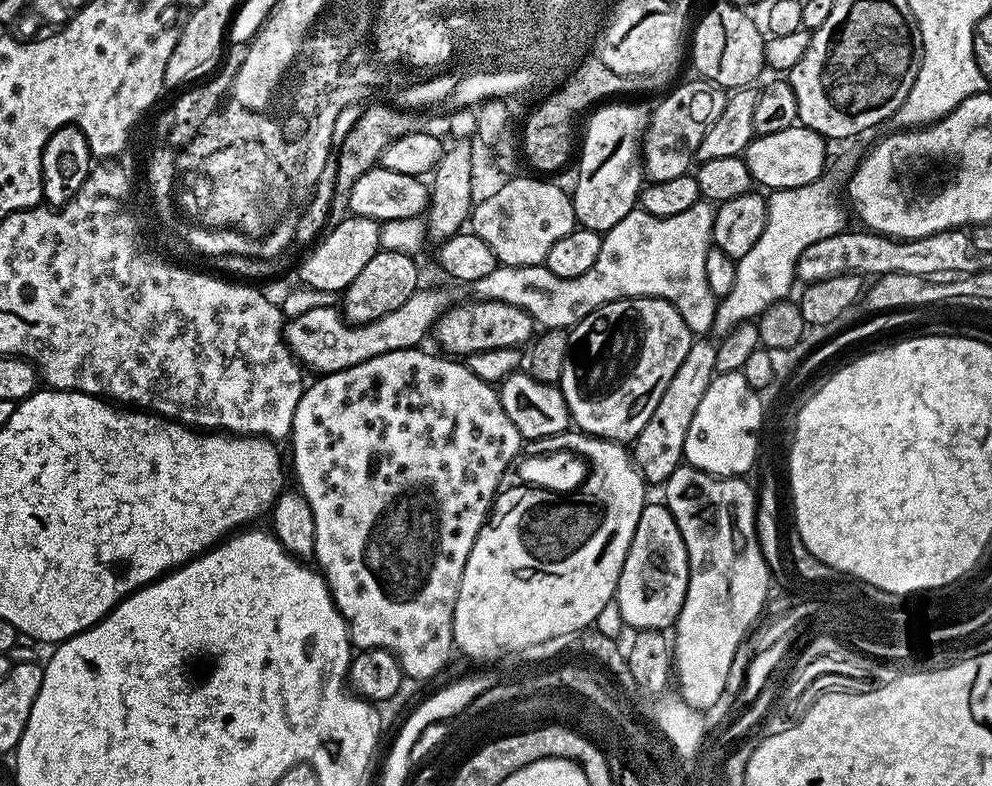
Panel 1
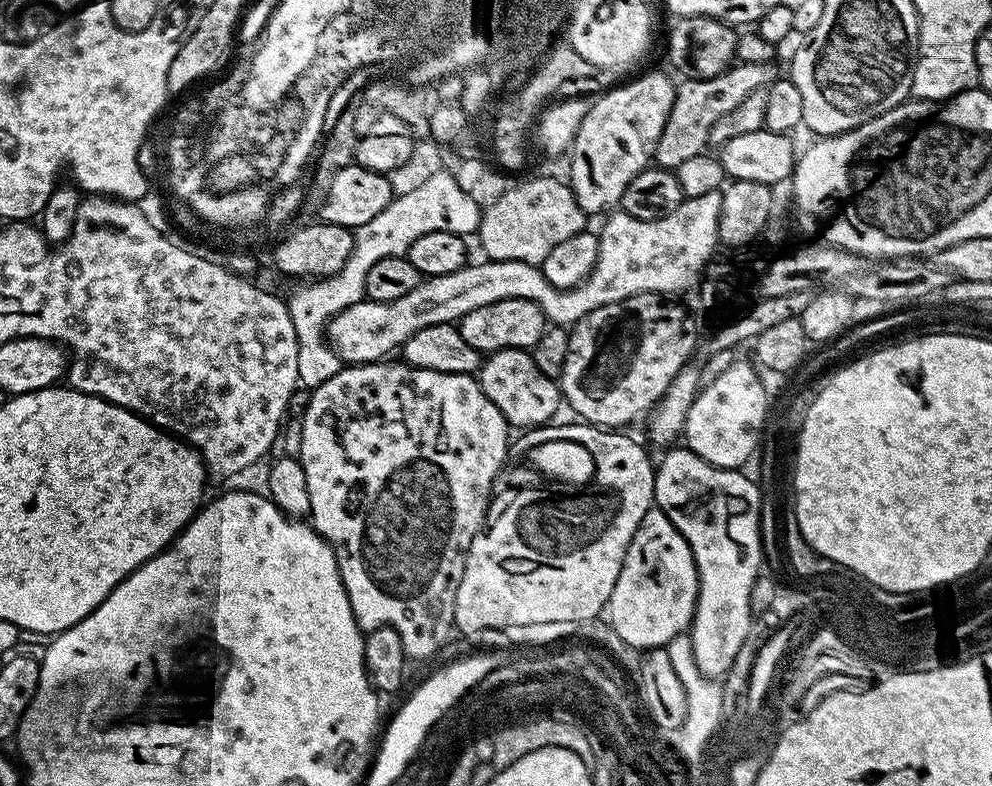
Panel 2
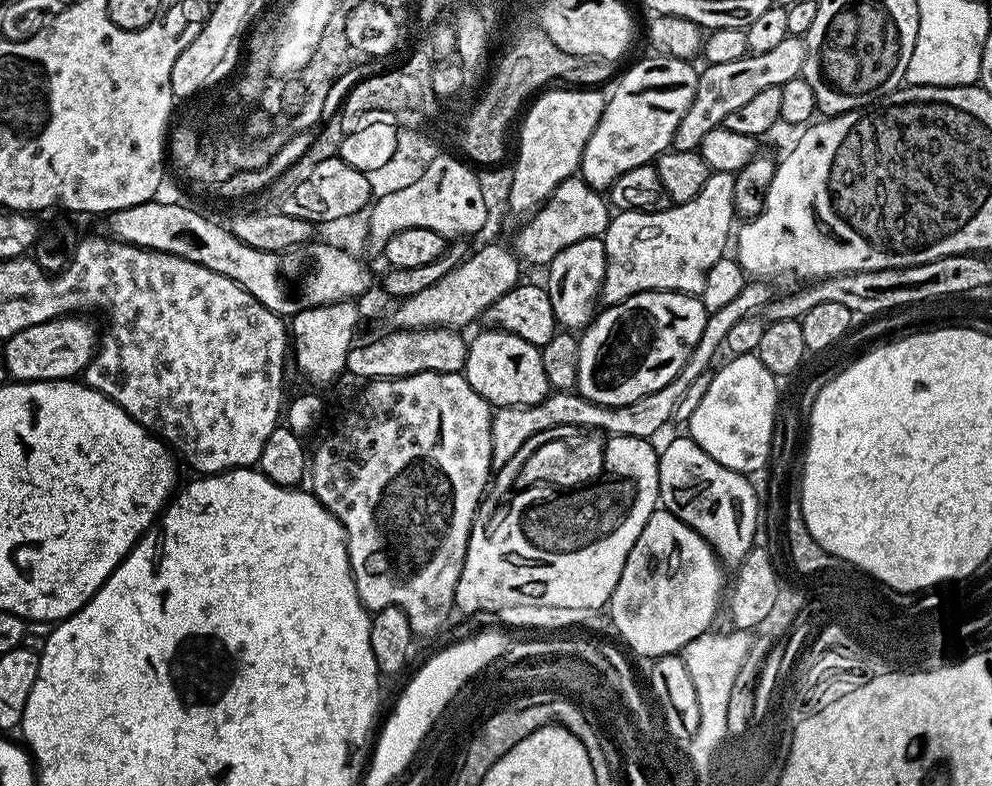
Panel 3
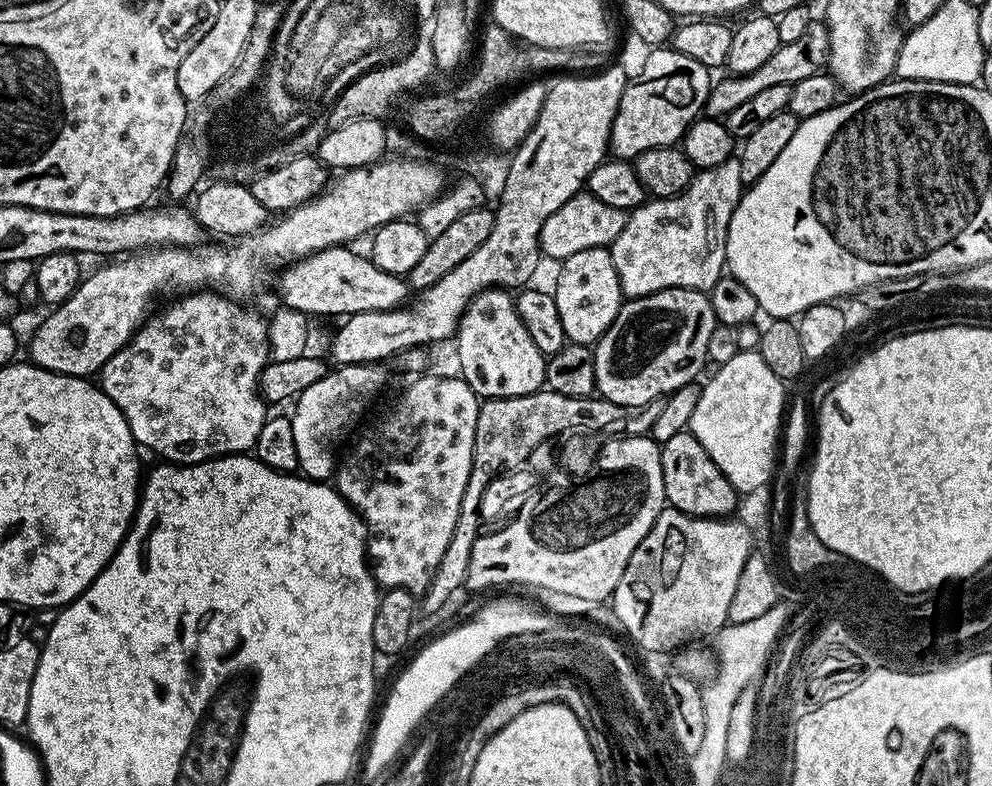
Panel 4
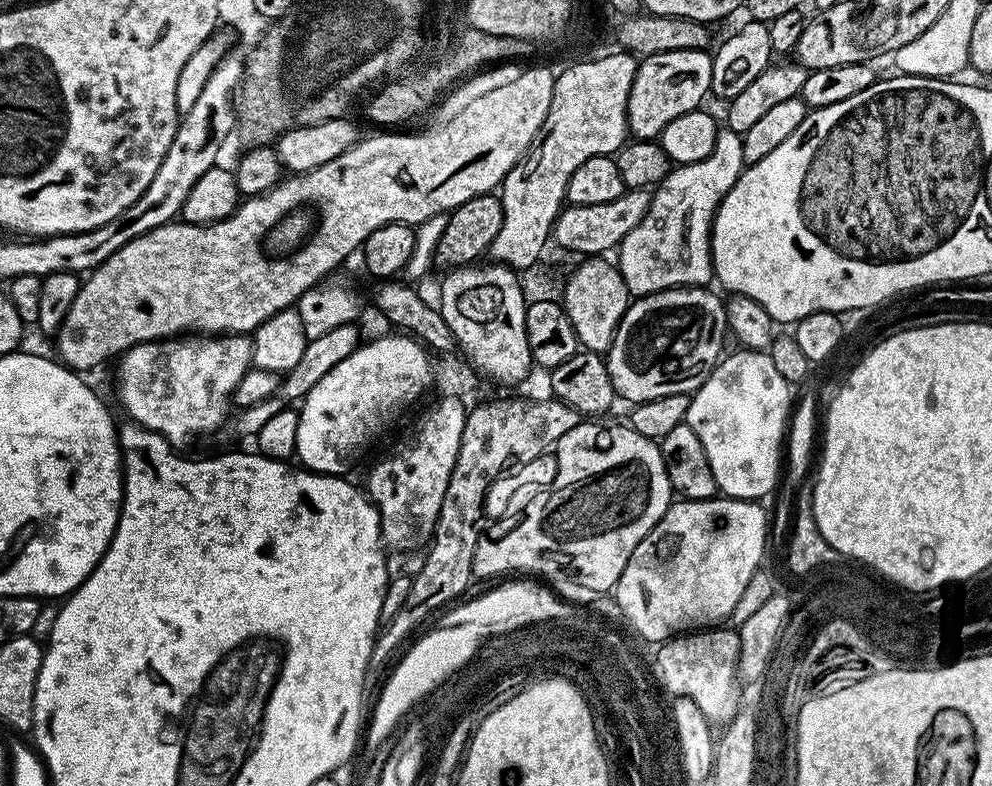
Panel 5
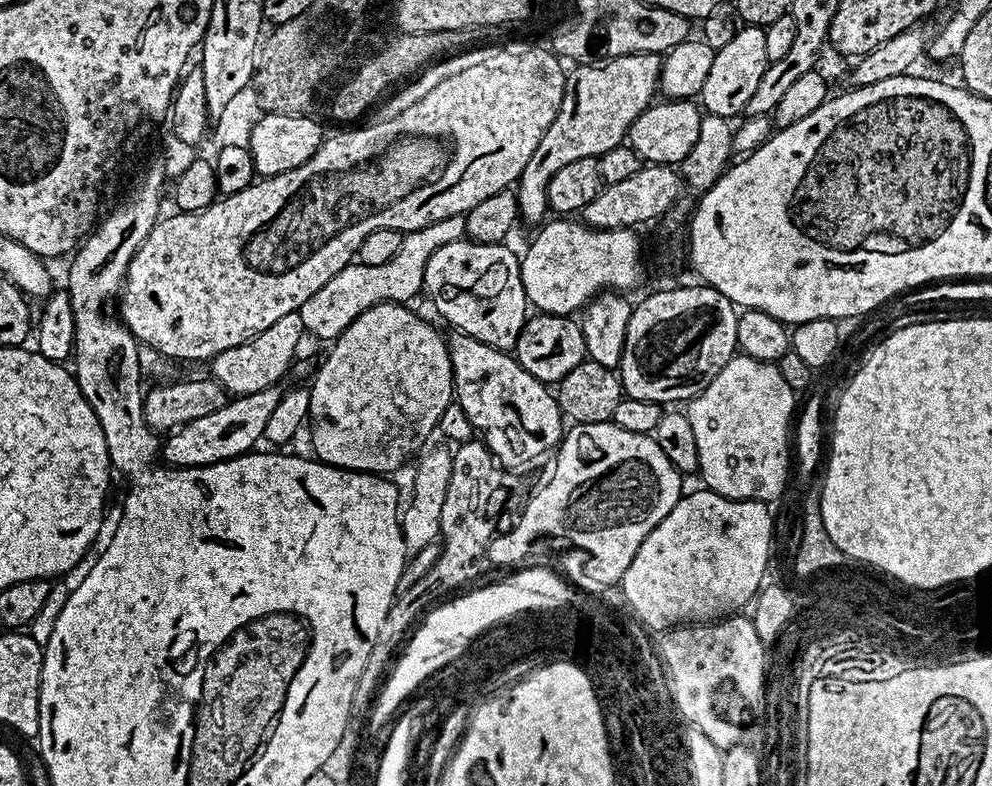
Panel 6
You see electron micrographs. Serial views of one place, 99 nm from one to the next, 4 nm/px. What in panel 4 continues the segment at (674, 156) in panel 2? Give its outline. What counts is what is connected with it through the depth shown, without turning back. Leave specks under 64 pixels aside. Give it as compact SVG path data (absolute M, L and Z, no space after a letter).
M816 22L806 34L802 34L802 38L797 38L789 44L781 44L777 52L770 54L770 58L766 58L762 66L758 66L758 70L741 76L728 74L725 75L725 80L717 79L712 89L708 91L704 112L712 118L723 118L730 110L734 110L734 106L754 98L754 94L758 94L761 90L766 90L770 86L793 85L802 82L802 78L810 78L815 72L821 71L827 63L828 30L823 23Z

